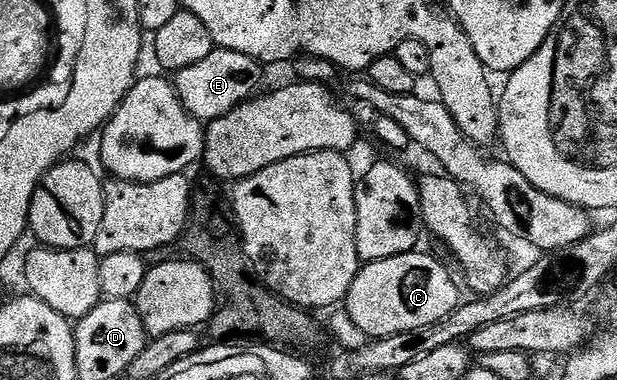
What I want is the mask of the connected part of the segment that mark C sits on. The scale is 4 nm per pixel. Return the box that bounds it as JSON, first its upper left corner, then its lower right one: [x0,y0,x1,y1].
[346,249,462,340]

